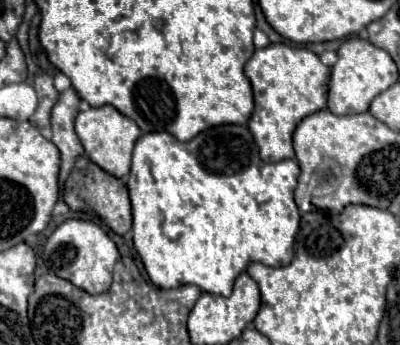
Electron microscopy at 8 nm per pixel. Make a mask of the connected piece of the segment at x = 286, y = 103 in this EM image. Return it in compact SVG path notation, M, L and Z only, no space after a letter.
M272 43L254 51L244 67L244 73L254 89L254 113L248 121L248 127L260 149L262 161L276 163L282 159L292 159L292 133L296 125L306 115L326 107L330 67L322 65L320 57L304 47Z

